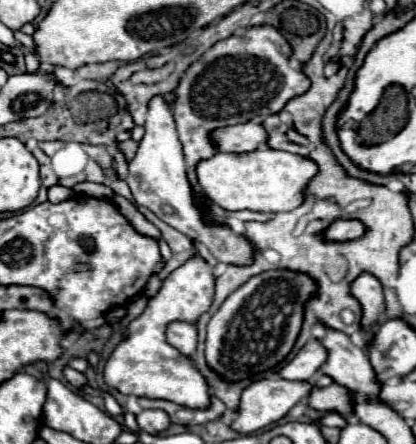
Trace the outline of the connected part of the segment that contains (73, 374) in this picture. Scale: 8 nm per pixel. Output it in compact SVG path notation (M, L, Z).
M70 366L64 368L63 375L72 387L79 388L88 384L84 374L72 369Z

